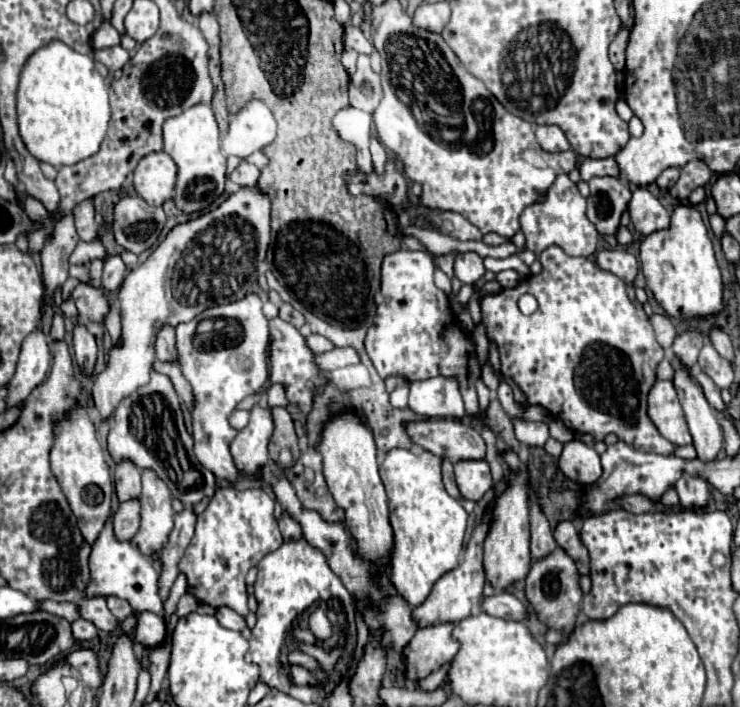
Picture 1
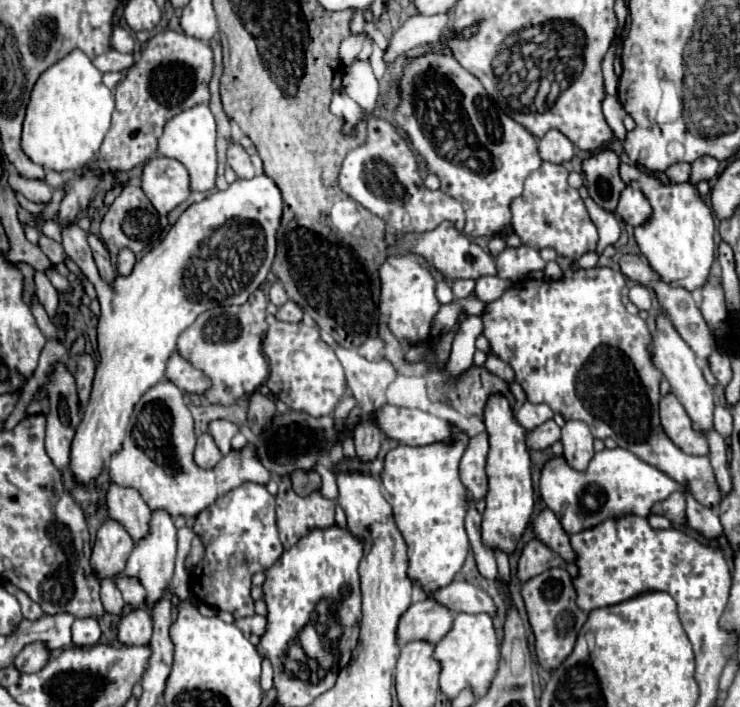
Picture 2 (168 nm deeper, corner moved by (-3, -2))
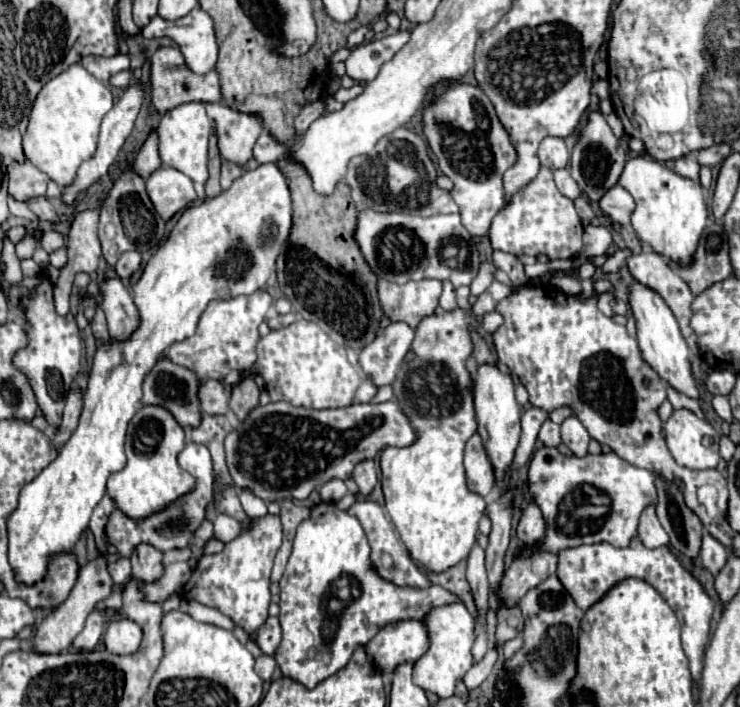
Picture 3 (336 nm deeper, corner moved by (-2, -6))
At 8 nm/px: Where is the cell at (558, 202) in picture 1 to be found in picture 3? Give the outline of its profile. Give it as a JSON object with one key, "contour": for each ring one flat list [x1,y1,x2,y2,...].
{"contour":[[541,167,539,175,519,191,493,219,489,239,493,249,513,255,547,255,549,259,575,259,583,247,583,225,573,207,573,201,559,193,553,173]]}

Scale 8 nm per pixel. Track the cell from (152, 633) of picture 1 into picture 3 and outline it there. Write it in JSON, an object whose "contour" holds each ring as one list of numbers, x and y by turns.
{"contour":[[131,619,115,621,107,627,103,635,105,649,115,655,131,655,141,645,141,629]]}

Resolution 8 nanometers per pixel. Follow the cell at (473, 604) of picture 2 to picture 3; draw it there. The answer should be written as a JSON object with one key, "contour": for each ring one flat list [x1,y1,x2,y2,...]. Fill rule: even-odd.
{"contour":[[319,503,319,505,315,505,315,507,311,509,311,519,305,519,305,521,297,527,297,535,295,535,295,541,293,541,293,551,291,551,291,555,289,555,285,573,283,573,281,581,279,581,279,585,281,585,281,603,279,603,281,613,279,613,279,621,281,621,281,629,283,629,283,641,281,641,281,645,279,645,277,653,275,653,275,661,277,661,277,665,281,667,283,675,293,677,295,681,301,681,305,687,313,689,319,681,323,681,325,677,329,677,329,675,333,675,333,673,337,671,337,669,333,669,333,667,343,669,343,667,349,663,353,651,355,651,359,645,365,645,365,643,367,643,381,627,385,627,387,623,397,623,399,619,401,619,401,621,403,621,403,619,423,619,433,607,459,601,455,595,451,595,449,591,445,591,445,589,439,587,439,585,431,585,431,587,427,587,427,589,415,589,415,587,399,587,399,585,395,585,395,583,391,583,391,581,385,581,385,579,375,571,369,553,371,553,371,551,369,551,369,543,367,543,367,537,365,537,363,529,361,529,359,521,357,521,353,515,349,515,347,511,337,509,333,503],[325,625,329,625,329,629,331,629,331,633,333,633,333,637,331,637,329,641,327,641,327,639,323,637,323,633,321,633,321,629,323,629],[329,643,333,645,333,659,327,659,327,655,325,655,325,653,329,653]]}

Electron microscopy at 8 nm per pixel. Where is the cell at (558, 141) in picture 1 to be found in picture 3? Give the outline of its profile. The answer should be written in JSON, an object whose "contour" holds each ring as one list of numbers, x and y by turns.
{"contour":[[545,137,539,145,539,161,543,167,555,171,569,165,569,149,559,137]]}

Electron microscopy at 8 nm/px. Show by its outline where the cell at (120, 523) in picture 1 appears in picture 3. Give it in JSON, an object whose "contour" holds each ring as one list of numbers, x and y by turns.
{"contour":[[99,555,95,561,91,561,85,567,81,567,79,579,77,579,75,587,71,589,69,597,53,613,49,613,41,621,41,625,37,627,35,639,33,639,35,651,37,653,61,653,61,651,65,651,71,645,71,641,75,639,75,635,83,629,83,623,85,623,87,615,93,611,93,607,101,599,107,599,111,593,113,593,113,579,107,573,107,561,105,561,105,557]]}

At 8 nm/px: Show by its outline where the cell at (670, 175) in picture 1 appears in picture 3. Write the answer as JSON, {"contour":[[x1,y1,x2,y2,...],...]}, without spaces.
{"contour":[[691,155,677,159,675,161,675,171,679,175,683,175,683,177,689,177,693,181,699,181,699,163]]}

